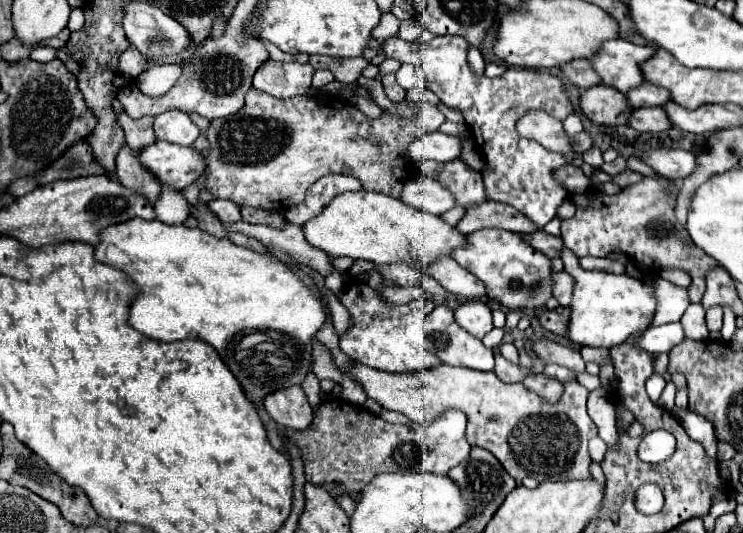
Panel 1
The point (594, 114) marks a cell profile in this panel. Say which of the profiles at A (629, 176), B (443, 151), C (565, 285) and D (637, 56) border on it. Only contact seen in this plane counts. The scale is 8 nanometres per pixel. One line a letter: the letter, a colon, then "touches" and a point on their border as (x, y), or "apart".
A: apart
B: apart
C: apart
D: touches (614, 88)

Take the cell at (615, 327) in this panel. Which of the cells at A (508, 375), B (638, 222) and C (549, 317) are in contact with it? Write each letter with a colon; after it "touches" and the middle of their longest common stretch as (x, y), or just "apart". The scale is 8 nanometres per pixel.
A: apart
B: touches (572, 251)
C: touches (567, 323)

